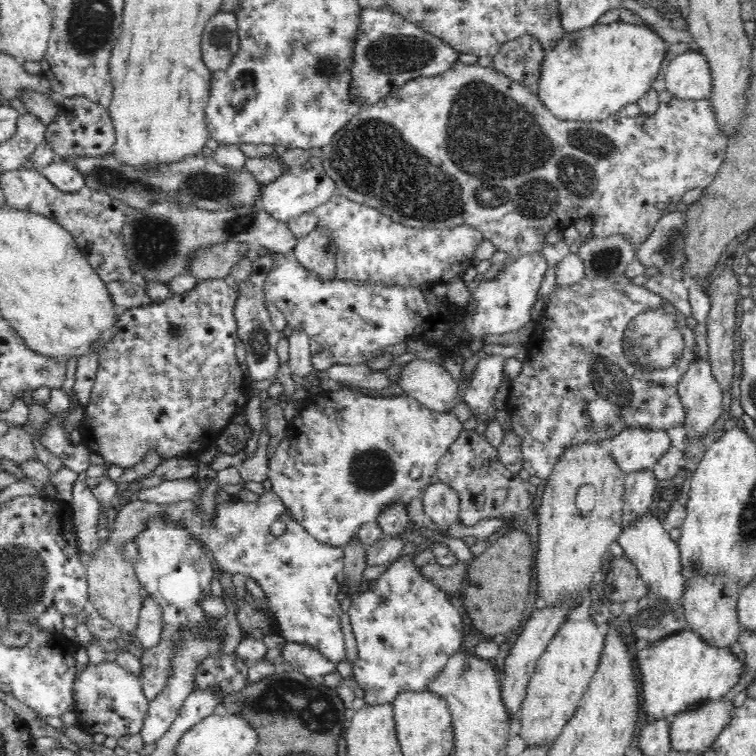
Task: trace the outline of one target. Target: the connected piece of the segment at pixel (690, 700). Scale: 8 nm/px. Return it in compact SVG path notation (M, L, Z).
M690 628L652 641L636 653L638 669L642 673L646 716L652 716L654 720L672 718L708 699L724 697L731 688L740 684L746 670L731 646L712 645Z

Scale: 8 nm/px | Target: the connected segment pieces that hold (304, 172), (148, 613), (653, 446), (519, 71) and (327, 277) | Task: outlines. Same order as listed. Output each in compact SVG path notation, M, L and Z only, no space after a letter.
M301 169L283 173L275 181L265 185L262 189L261 208L274 220L288 222L291 218L302 216L306 212L313 212L327 199L336 194L335 180L328 176L325 169Z
M146 598L144 606L142 606L142 612L140 612L138 628L132 635L141 642L141 646L145 650L160 644L162 632L163 616L161 608L150 598Z
M624 427L607 441L607 446L628 474L636 469L652 468L672 447L672 438L668 429Z
M523 34L505 42L493 56L492 66L532 90L542 78L542 64L547 50L534 35Z
M316 228L310 231L306 238L298 240L294 253L303 268L318 280L321 282L334 280L333 242L327 238L325 230Z

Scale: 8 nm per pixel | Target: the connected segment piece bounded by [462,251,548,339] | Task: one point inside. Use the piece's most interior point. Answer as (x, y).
(504, 303)

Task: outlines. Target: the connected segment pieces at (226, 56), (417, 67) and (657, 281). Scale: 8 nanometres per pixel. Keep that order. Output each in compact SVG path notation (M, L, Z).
M218 11L212 15L202 34L202 58L206 67L212 72L226 70L240 48L240 35L238 35L238 17L235 11Z
M362 8L356 40L356 62L352 66L352 93L365 104L376 104L414 78L444 74L460 60L460 51L438 35L427 33L402 13L390 9Z
M656 274L645 282L648 289L662 295L665 300L674 303L676 309L684 316L692 316L693 309L690 303L690 291L684 283L670 275Z

